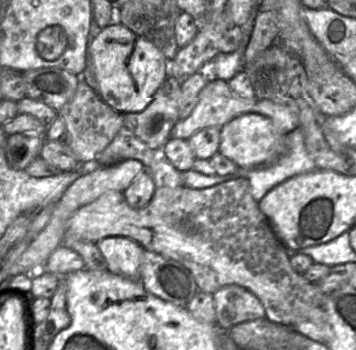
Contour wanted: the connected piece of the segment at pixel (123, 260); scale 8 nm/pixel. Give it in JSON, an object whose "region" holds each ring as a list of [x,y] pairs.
{"region":[[[123,236],[105,237],[96,242],[109,272],[128,278],[140,279],[140,265],[144,248]]]}

